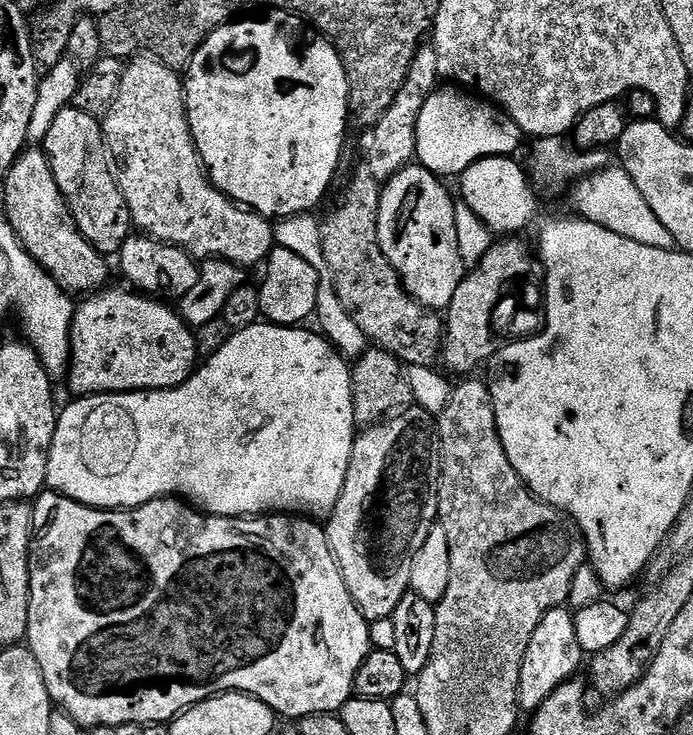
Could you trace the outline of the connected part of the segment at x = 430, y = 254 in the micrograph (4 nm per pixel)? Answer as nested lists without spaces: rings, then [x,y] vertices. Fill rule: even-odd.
[[[413,162],[383,185],[378,210],[378,242],[390,266],[400,275],[404,290],[424,308],[447,309],[454,290],[464,281],[466,265],[458,254],[458,229],[454,226],[457,201],[444,189],[445,181]]]

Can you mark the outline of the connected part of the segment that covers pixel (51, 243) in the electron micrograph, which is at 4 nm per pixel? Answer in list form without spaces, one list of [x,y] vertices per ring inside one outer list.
[[[39,147],[20,153],[10,174],[2,182],[4,212],[14,234],[29,254],[43,266],[44,272],[69,294],[91,294],[109,283],[109,261],[101,256],[78,230],[66,198],[54,178],[54,170]]]

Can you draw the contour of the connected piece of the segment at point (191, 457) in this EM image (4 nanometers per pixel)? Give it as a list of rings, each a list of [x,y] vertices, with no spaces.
[[[258,322],[246,330],[232,332],[228,341],[212,357],[197,367],[185,384],[177,388],[163,388],[157,392],[114,392],[73,399],[68,409],[56,417],[54,442],[48,451],[47,487],[91,508],[137,508],[151,500],[179,498],[191,502],[209,516],[238,516],[255,518],[265,514],[295,514],[301,518],[331,516],[350,466],[350,454],[358,435],[352,401],[352,369],[319,331],[307,332],[304,326],[285,326]]]

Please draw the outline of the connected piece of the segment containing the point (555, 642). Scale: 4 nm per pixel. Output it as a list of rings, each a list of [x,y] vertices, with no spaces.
[[[561,606],[550,610],[542,622],[538,622],[538,630],[534,630],[534,638],[530,638],[530,646],[526,650],[526,658],[522,658],[522,674],[520,675],[520,706],[525,713],[534,714],[568,680],[577,675],[580,659],[585,659],[578,646],[578,630],[574,630],[575,615],[567,607]]]

